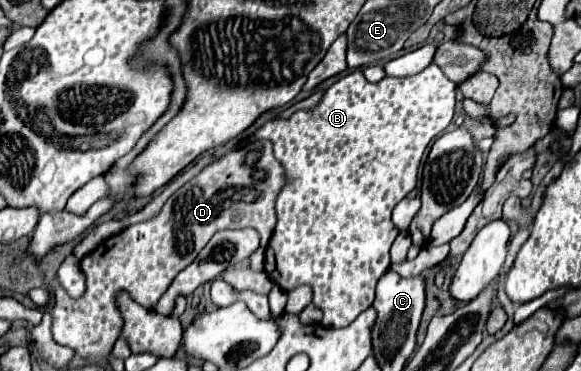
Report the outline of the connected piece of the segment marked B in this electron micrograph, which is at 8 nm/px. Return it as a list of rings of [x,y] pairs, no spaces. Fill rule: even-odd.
[[[430,64],[428,68],[424,68],[416,76],[384,78],[378,84],[370,84],[360,70],[354,70],[354,72],[346,74],[344,78],[340,78],[336,84],[332,84],[324,92],[320,104],[316,104],[314,108],[298,110],[298,112],[294,112],[286,120],[269,121],[252,135],[251,138],[253,140],[269,139],[272,141],[274,155],[277,160],[284,164],[286,174],[288,174],[288,184],[284,186],[284,190],[280,192],[280,196],[276,200],[276,218],[278,218],[278,222],[276,222],[276,232],[274,232],[274,236],[268,242],[268,248],[266,248],[264,270],[272,278],[272,282],[278,284],[282,290],[292,290],[296,286],[310,284],[312,290],[314,290],[314,304],[324,312],[322,326],[326,326],[326,328],[344,328],[352,320],[356,320],[360,312],[364,312],[366,308],[372,306],[376,282],[390,266],[390,254],[388,252],[390,252],[390,246],[392,246],[394,238],[398,236],[398,228],[392,224],[392,218],[390,218],[392,216],[392,208],[416,186],[418,166],[420,166],[422,154],[424,154],[426,146],[430,144],[430,140],[434,136],[438,136],[442,130],[446,130],[446,126],[452,122],[452,116],[454,116],[454,94],[456,94],[456,84],[450,82],[436,64]]]

